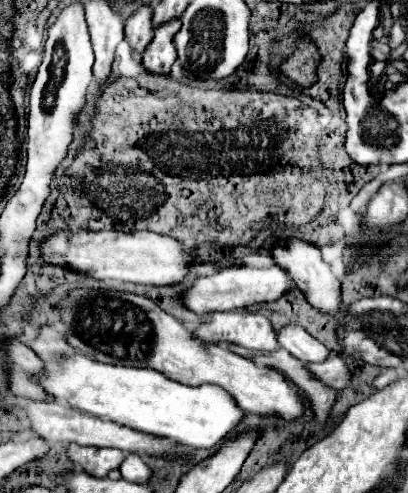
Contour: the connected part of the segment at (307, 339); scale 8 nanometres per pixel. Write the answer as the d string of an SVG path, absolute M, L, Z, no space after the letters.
M284 325L282 329L278 329L278 343L300 361L318 363L330 355L330 351L300 325Z

